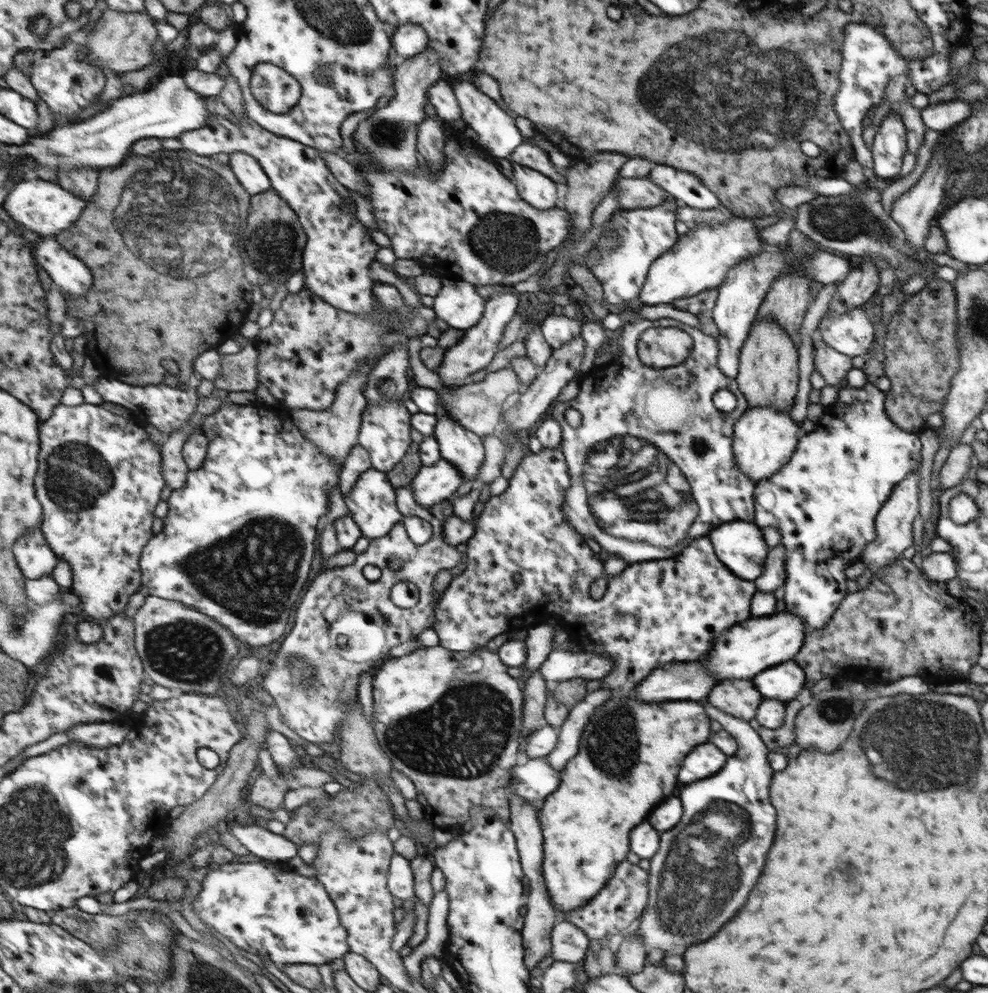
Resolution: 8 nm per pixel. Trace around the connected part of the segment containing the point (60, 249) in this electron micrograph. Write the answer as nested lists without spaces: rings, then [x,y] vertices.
[[[56,237],[42,238],[35,244],[36,259],[59,286],[62,292],[73,296],[86,296],[94,288],[91,266],[74,255],[63,241]]]

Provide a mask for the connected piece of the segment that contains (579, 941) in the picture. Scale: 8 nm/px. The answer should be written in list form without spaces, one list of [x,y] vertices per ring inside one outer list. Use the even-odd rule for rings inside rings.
[[[559,919],[551,934],[553,960],[566,963],[580,963],[584,960],[590,938],[582,929],[572,922]]]

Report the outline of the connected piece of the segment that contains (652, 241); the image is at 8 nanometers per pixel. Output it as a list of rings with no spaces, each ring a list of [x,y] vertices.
[[[672,200],[648,209],[619,209],[612,218],[617,234],[621,238],[618,246],[614,246],[608,253],[598,257],[586,254],[583,264],[594,274],[603,288],[603,296],[612,304],[626,304],[628,300],[636,298],[644,286],[650,266],[678,243],[679,235],[676,232],[676,210],[680,202]]]

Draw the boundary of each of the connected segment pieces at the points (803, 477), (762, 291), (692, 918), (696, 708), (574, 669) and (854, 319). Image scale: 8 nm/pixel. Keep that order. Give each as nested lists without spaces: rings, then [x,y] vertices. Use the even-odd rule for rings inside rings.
[[[867,382],[861,388],[850,386],[842,387],[838,390],[836,401],[829,405],[830,410],[823,414],[818,428],[806,433],[800,438],[800,444],[798,444],[797,450],[794,450],[789,464],[784,465],[773,477],[758,481],[758,490],[754,489],[758,510],[757,514],[754,514],[753,523],[757,524],[761,529],[774,526],[774,528],[780,532],[781,537],[779,544],[782,544],[784,550],[786,550],[784,551],[784,554],[786,554],[786,580],[783,584],[785,592],[783,598],[785,610],[788,610],[790,614],[798,614],[798,616],[806,622],[808,629],[824,627],[824,625],[830,621],[830,617],[834,616],[834,613],[837,612],[838,604],[840,604],[840,602],[844,600],[844,596],[847,595],[846,580],[848,580],[848,578],[846,578],[844,570],[846,570],[850,564],[858,562],[858,558],[860,558],[860,554],[864,553],[865,547],[876,538],[876,529],[874,526],[876,514],[878,514],[880,508],[884,506],[884,503],[886,503],[886,500],[888,500],[888,497],[892,494],[894,487],[896,487],[900,481],[904,480],[908,474],[912,474],[914,469],[921,467],[921,463],[918,462],[918,460],[920,460],[920,448],[922,448],[922,446],[920,446],[918,436],[912,431],[902,429],[890,418],[888,411],[885,410],[885,398],[886,393],[880,391],[875,383]],[[836,406],[846,406],[844,418],[837,417],[836,414],[831,411],[831,409]]]
[[[778,248],[764,250],[758,257],[750,261],[743,261],[730,270],[726,281],[718,286],[718,297],[715,306],[709,314],[713,318],[720,337],[718,338],[718,367],[722,374],[735,379],[739,371],[739,354],[749,336],[753,322],[758,315],[758,308],[762,304],[766,293],[770,289],[770,283],[778,277],[785,268],[791,268],[793,263],[788,263],[785,257],[779,254]]]
[[[706,704],[706,710],[710,710],[710,718],[720,722],[726,732],[738,738],[739,749],[734,756],[730,756],[721,772],[696,782],[696,786],[684,786],[678,794],[683,816],[672,830],[662,833],[661,848],[650,858],[647,908],[634,925],[636,935],[644,939],[647,954],[654,949],[662,949],[666,953],[673,943],[686,947],[716,934],[720,926],[728,922],[746,902],[746,896],[754,888],[762,872],[766,852],[774,840],[776,810],[770,808],[772,804],[768,800],[768,786],[774,772],[768,759],[770,751],[765,747],[758,730],[750,728],[748,722],[718,712],[710,704]]]
[[[615,696],[598,708],[586,728],[577,756],[564,765],[558,788],[549,794],[539,808],[539,822],[543,832],[543,876],[548,898],[558,912],[570,912],[586,906],[612,878],[618,864],[626,860],[628,834],[634,826],[658,806],[664,798],[674,796],[678,784],[678,770],[694,746],[710,738],[710,720],[698,702],[634,702],[630,697]]]
[[[564,646],[548,654],[548,658],[540,665],[539,672],[545,681],[560,683],[574,678],[585,681],[604,679],[615,670],[614,661],[608,655],[596,653],[572,653],[564,650]]]
[[[864,306],[848,310],[838,318],[825,314],[818,324],[822,341],[850,358],[865,357],[874,340],[874,328]]]

